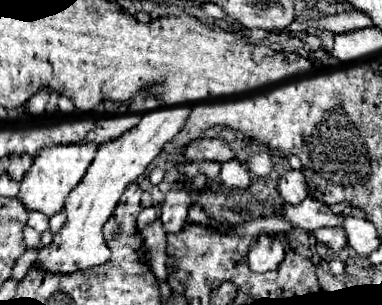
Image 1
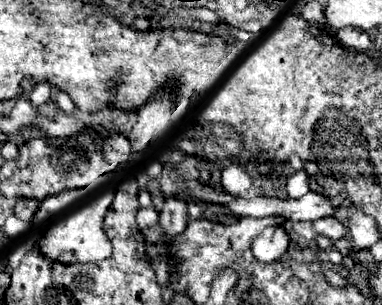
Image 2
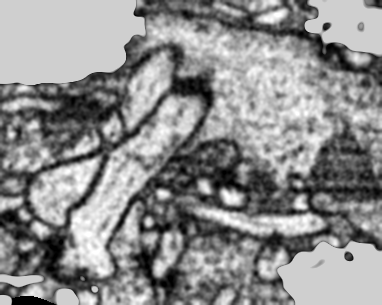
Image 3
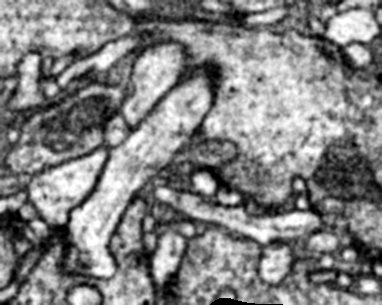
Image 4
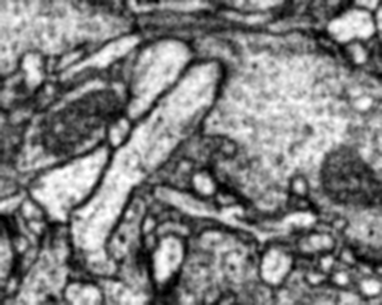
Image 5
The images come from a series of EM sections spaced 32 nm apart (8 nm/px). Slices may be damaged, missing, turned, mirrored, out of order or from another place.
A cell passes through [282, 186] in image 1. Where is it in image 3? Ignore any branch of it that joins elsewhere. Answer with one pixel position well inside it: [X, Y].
[301, 200]

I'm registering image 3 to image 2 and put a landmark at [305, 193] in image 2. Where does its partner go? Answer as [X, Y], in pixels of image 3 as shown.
[305, 211]

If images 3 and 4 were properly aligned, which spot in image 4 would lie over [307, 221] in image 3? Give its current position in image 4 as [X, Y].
[307, 221]

